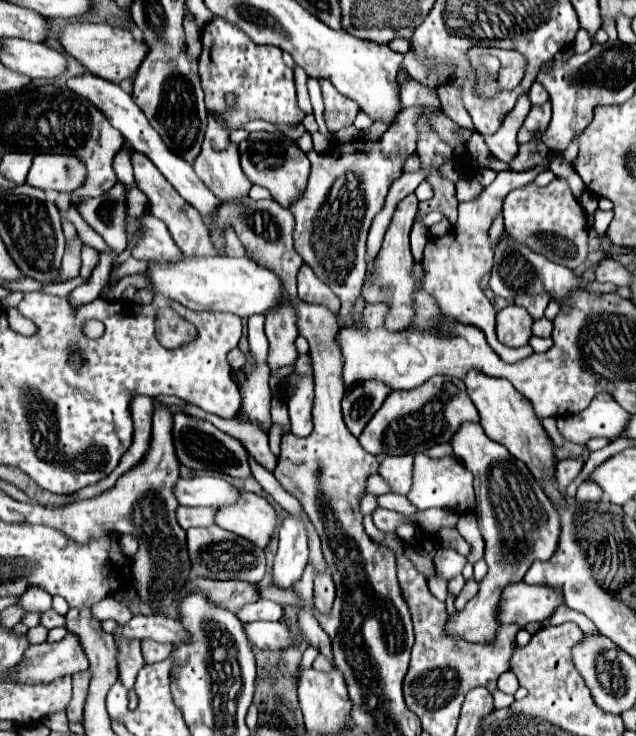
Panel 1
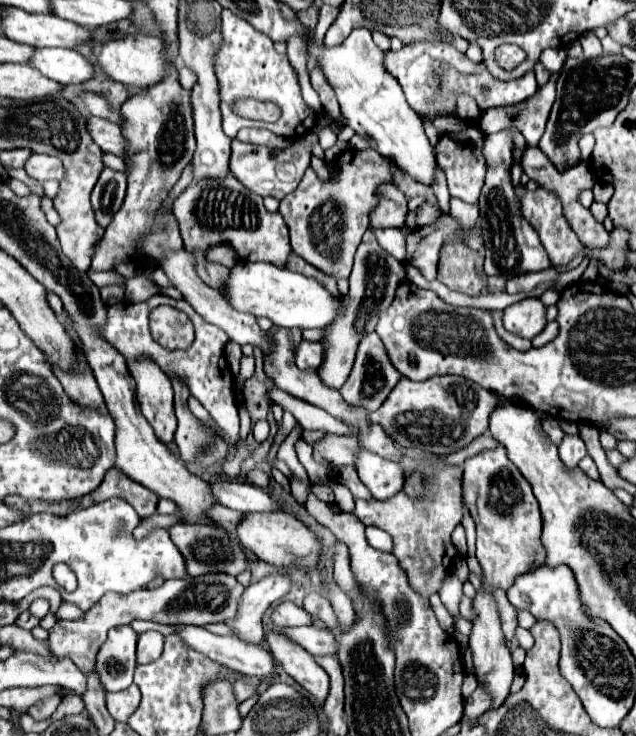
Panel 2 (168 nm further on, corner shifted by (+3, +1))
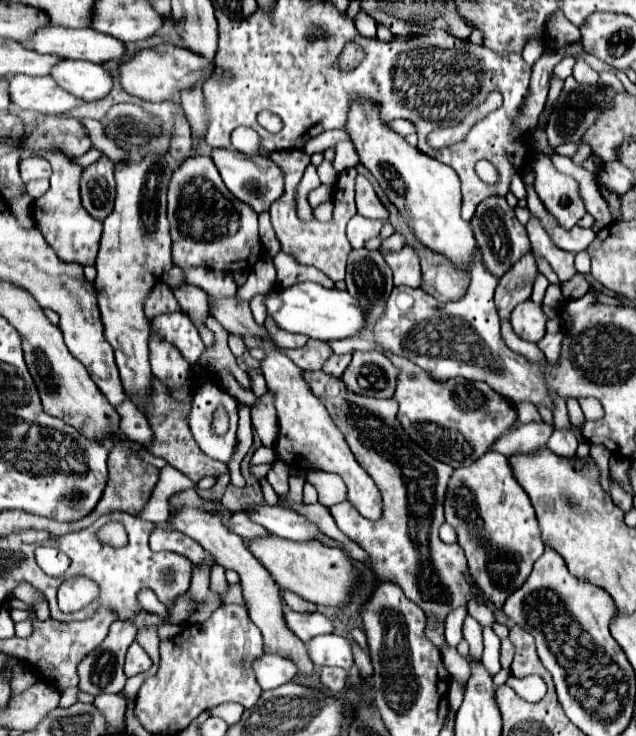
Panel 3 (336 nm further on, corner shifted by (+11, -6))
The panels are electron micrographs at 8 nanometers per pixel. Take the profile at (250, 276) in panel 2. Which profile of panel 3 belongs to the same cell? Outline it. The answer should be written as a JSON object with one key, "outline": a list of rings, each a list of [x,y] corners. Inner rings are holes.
{"outline":[[[298,283],[288,289],[272,289],[266,295],[266,309],[268,315],[282,329],[290,333],[302,333],[312,339],[322,339],[322,341],[356,337],[368,325],[364,309],[356,303],[356,299],[352,299],[348,291],[340,291],[336,287],[326,289],[318,283]]]}

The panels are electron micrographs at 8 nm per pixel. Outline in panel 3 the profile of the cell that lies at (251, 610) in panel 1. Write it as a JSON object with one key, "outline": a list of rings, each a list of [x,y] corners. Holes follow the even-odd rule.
{"outline":[[[286,611],[286,623],[288,627],[304,641],[308,643],[308,639],[316,637],[316,635],[324,635],[324,633],[334,633],[334,625],[330,621],[330,617],[326,617],[324,613],[294,613],[294,611]]]}

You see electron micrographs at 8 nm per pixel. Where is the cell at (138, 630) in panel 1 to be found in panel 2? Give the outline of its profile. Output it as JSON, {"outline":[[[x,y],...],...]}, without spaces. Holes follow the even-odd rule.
{"outline":[[[176,624],[174,634],[196,652],[216,660],[218,664],[226,664],[234,672],[256,678],[264,678],[272,672],[272,656],[256,644],[246,644],[232,636],[216,636],[202,626],[190,624]]]}

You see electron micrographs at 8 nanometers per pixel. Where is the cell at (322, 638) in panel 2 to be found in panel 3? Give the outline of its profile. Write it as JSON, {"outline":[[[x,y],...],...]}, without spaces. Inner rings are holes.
{"outline":[[[318,635],[308,643],[308,653],[314,665],[324,667],[324,665],[334,665],[342,669],[352,669],[354,665],[354,655],[352,655],[352,645],[346,637],[340,635]]]}

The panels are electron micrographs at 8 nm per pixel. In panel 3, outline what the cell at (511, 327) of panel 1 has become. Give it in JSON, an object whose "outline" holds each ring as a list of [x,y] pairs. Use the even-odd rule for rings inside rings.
{"outline":[[[532,299],[520,303],[512,311],[512,317],[510,317],[510,323],[512,323],[516,335],[526,341],[532,341],[532,343],[538,343],[544,337],[546,321],[548,319],[542,311],[542,305],[534,303]]]}

